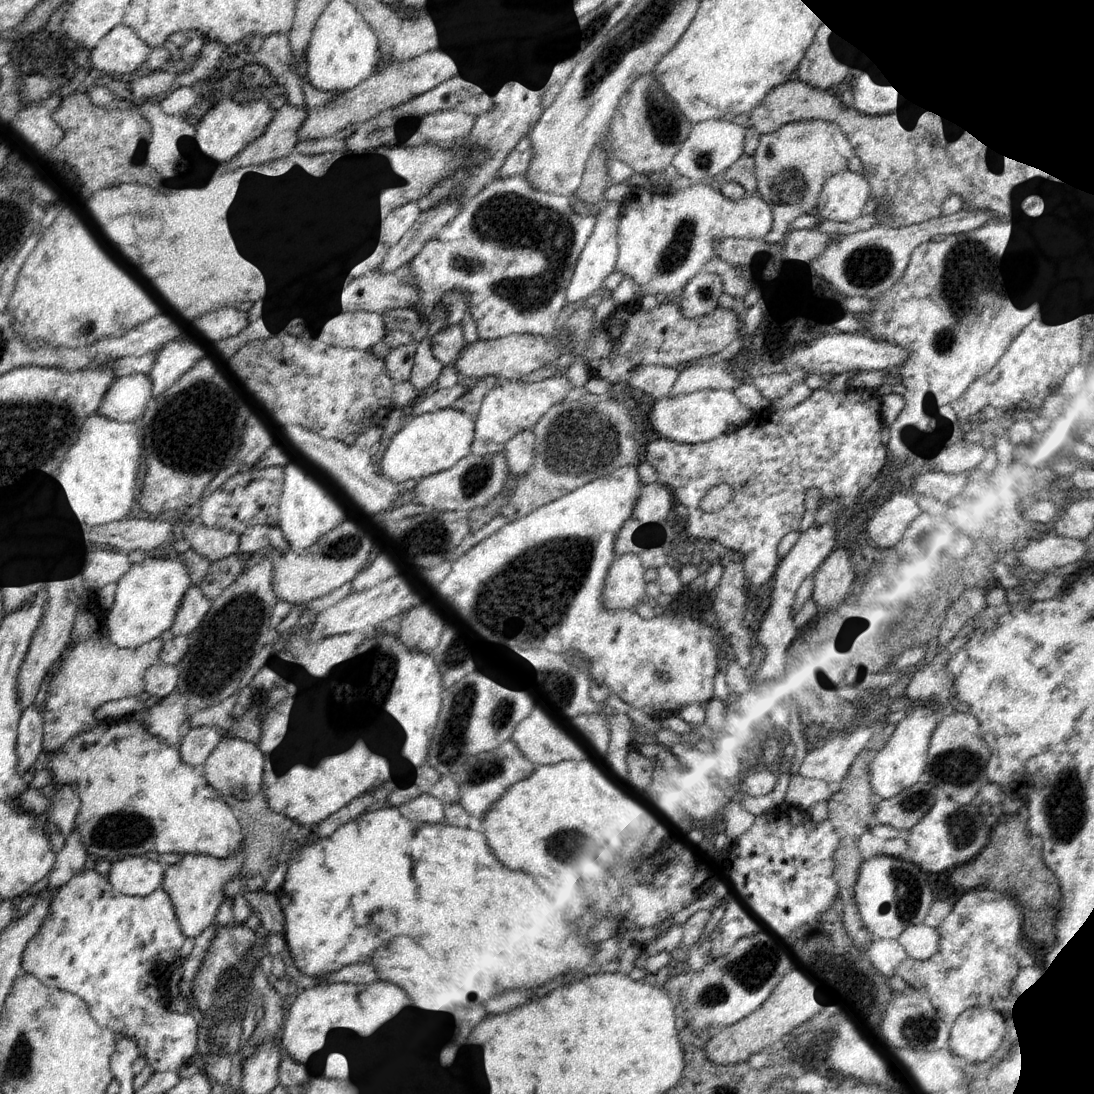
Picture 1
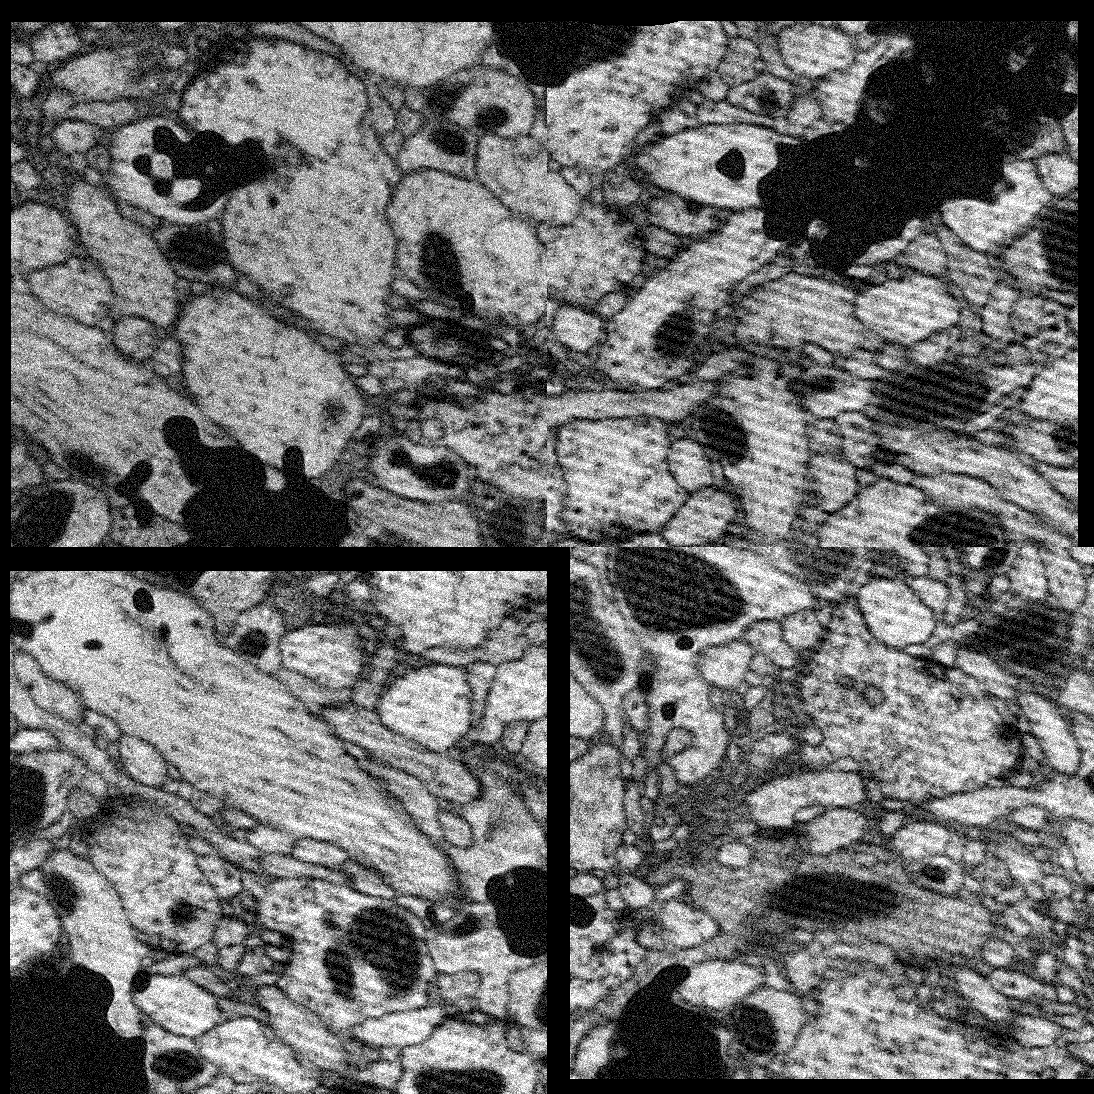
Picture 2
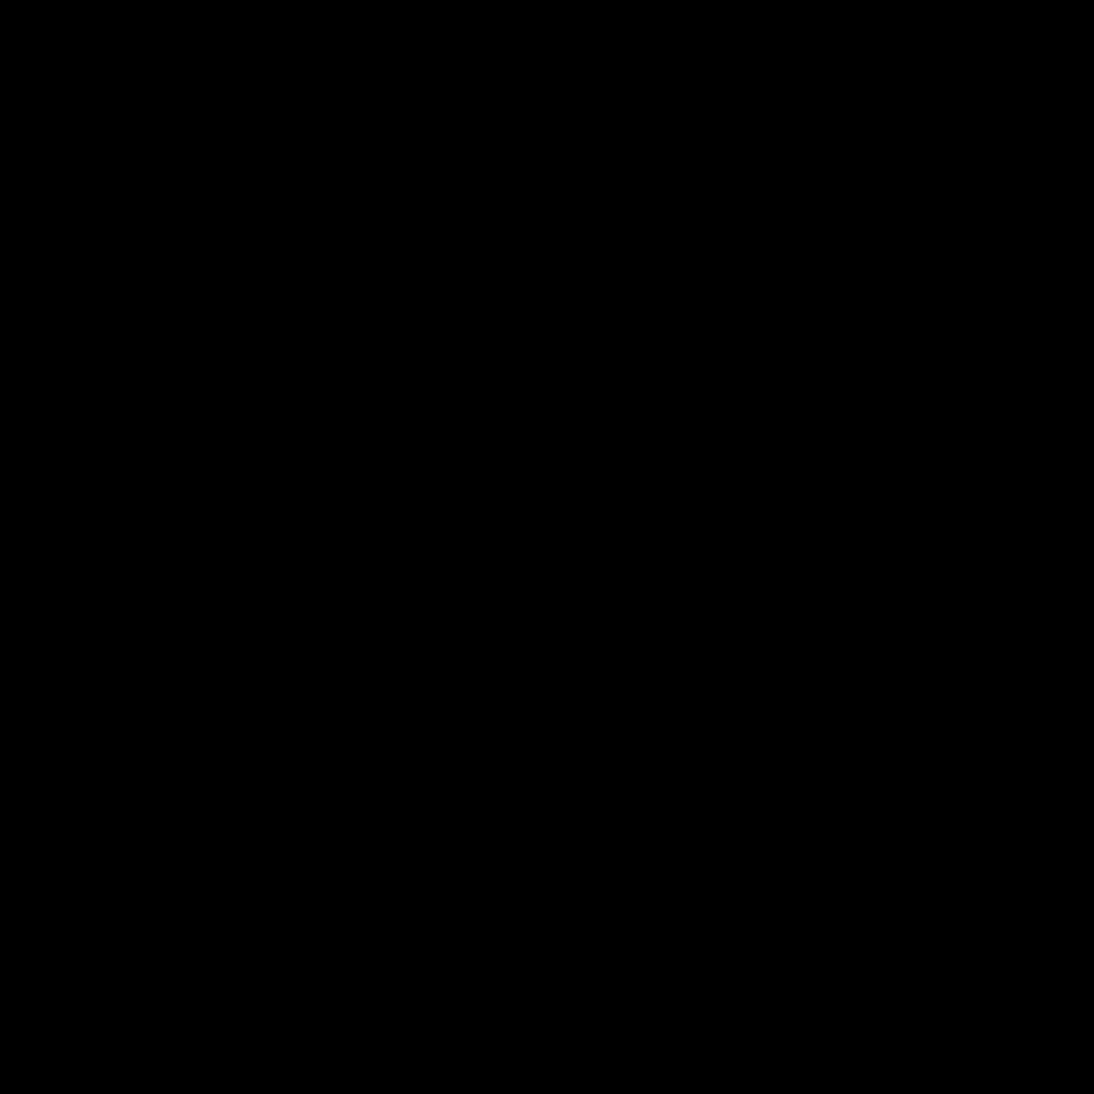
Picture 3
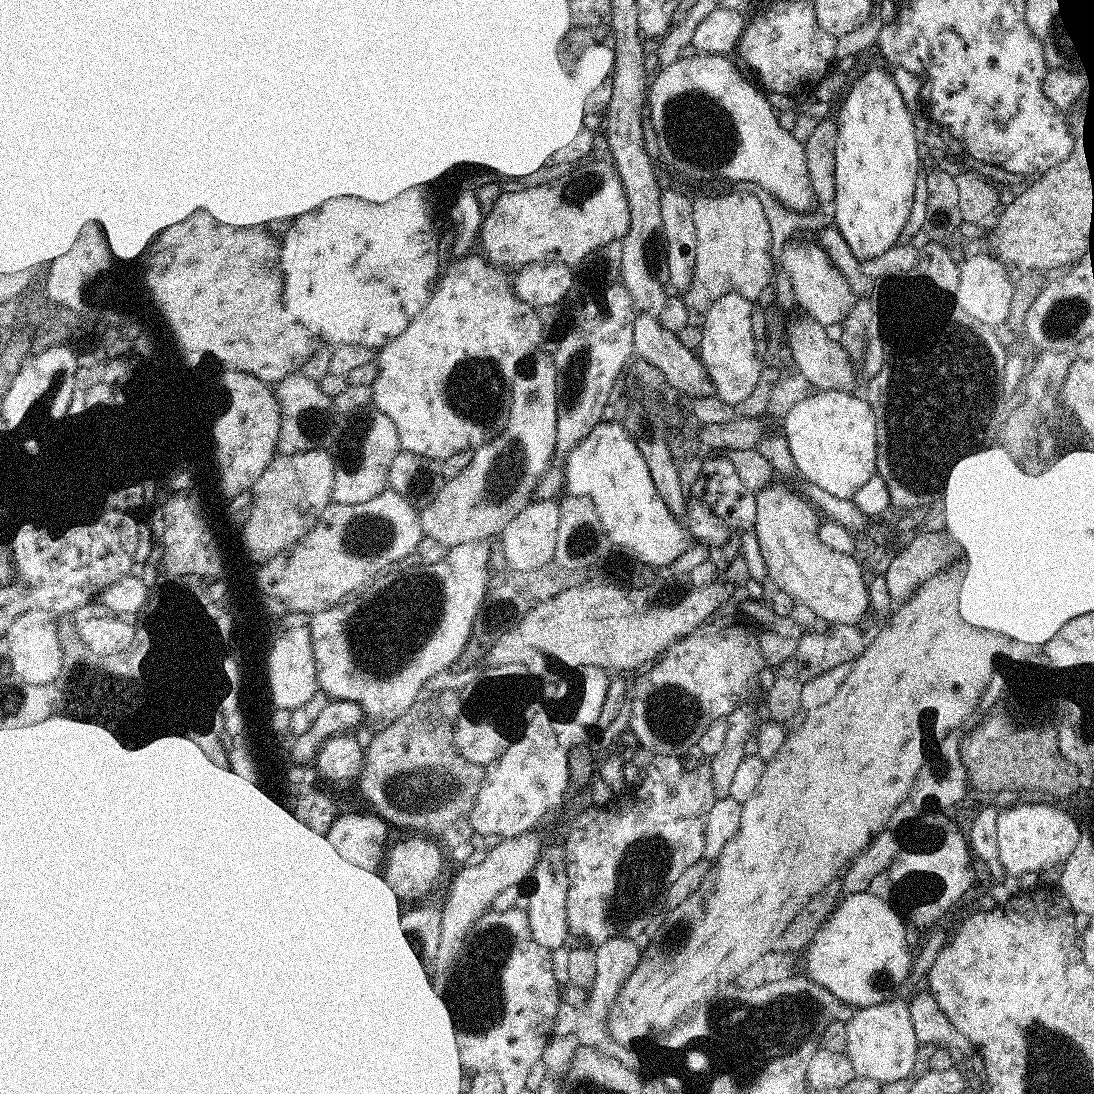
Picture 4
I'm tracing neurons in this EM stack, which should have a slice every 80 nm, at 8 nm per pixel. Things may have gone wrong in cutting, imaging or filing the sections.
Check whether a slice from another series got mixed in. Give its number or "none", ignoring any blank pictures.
none

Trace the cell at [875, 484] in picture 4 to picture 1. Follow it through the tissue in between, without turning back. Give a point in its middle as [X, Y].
[126, 399]

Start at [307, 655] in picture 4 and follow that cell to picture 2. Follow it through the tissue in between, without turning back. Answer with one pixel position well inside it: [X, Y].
[724, 666]

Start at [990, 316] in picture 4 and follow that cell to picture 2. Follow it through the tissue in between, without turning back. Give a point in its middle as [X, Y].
[813, 52]

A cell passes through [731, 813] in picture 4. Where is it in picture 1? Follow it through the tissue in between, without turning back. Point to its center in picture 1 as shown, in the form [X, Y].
[391, 231]

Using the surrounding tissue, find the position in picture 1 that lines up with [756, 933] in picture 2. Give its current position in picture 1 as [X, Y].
[879, 705]

